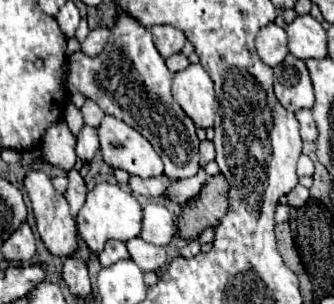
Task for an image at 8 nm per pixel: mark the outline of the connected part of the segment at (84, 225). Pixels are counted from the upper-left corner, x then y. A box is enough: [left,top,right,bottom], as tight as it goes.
[77,183,141,253]

